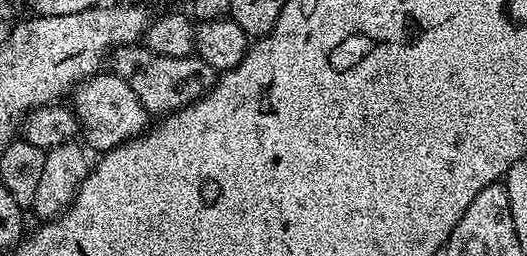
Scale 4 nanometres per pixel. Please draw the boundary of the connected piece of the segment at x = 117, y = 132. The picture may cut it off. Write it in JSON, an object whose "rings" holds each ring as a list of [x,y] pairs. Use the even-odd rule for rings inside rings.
{"rings":[[[99,72],[92,78],[84,79],[74,87],[73,98],[72,109],[78,119],[81,137],[86,137],[85,145],[91,151],[114,150],[145,133],[148,128],[148,112],[140,104],[136,92],[132,92],[132,88],[128,88],[128,84],[124,84],[124,80],[113,72]]]}

